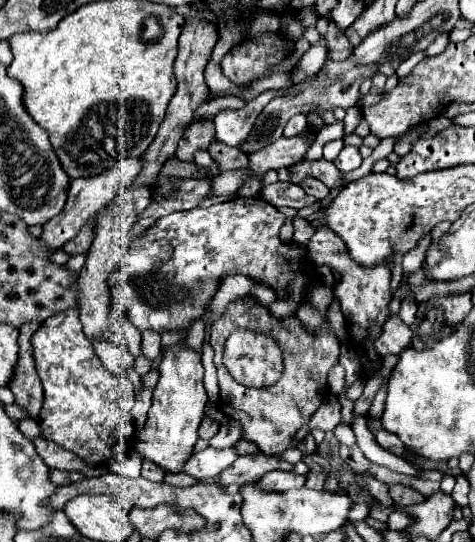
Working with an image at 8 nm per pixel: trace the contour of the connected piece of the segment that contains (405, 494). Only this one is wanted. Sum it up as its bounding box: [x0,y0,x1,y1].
[390,485,426,507]

